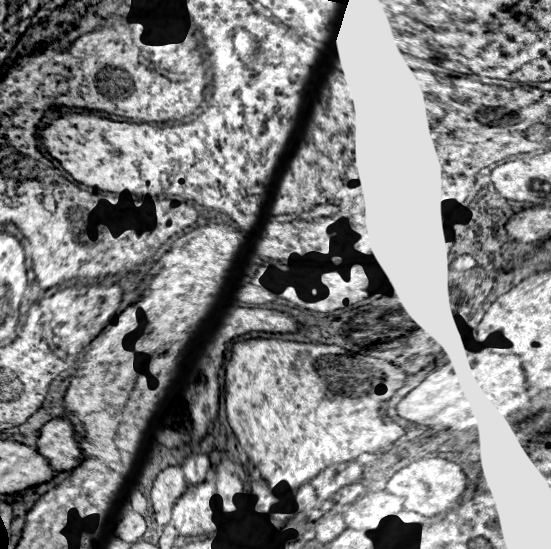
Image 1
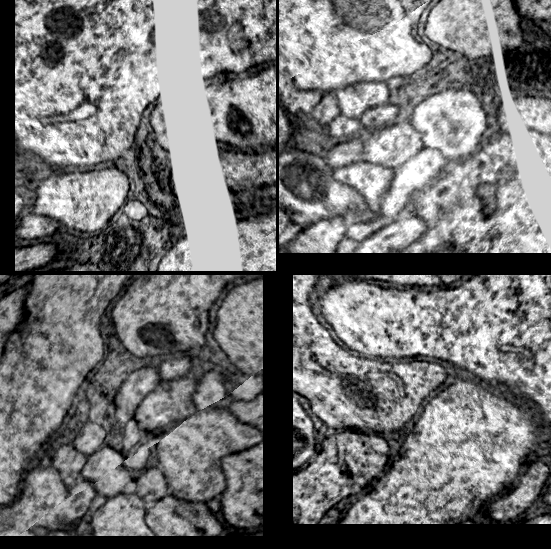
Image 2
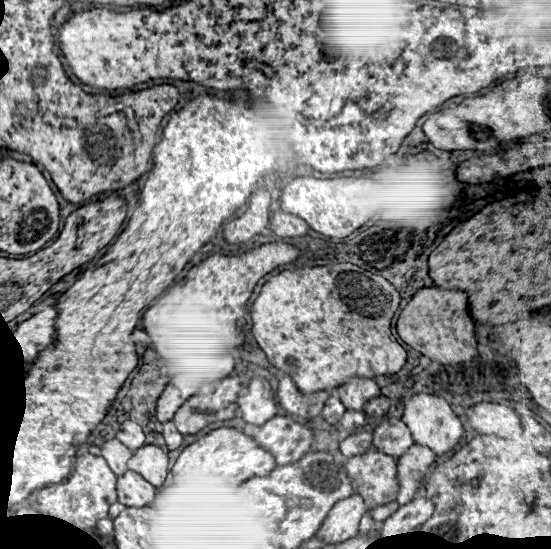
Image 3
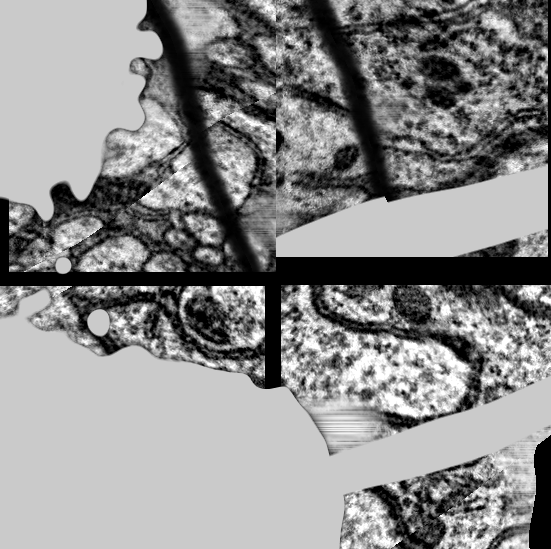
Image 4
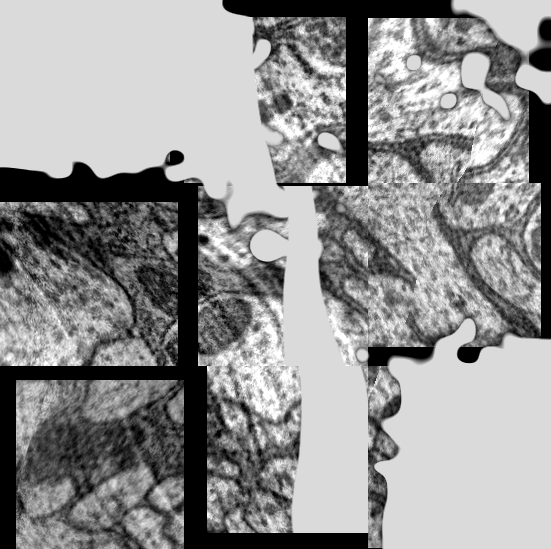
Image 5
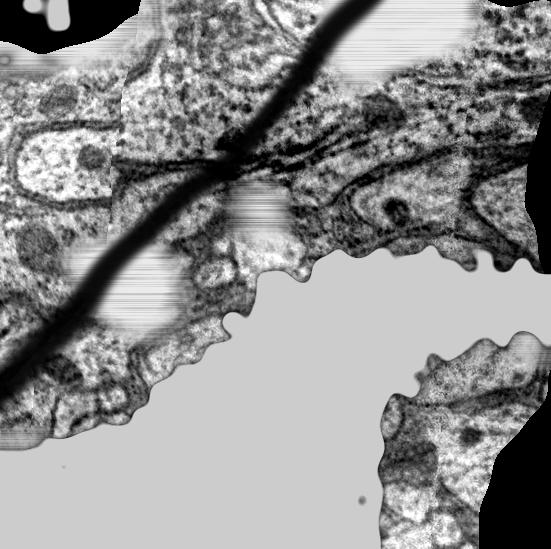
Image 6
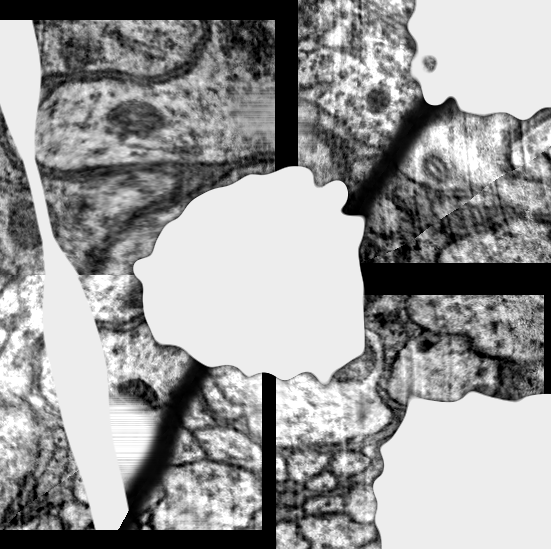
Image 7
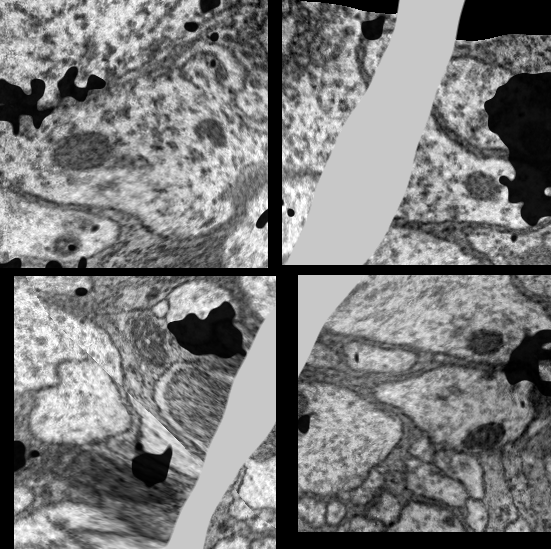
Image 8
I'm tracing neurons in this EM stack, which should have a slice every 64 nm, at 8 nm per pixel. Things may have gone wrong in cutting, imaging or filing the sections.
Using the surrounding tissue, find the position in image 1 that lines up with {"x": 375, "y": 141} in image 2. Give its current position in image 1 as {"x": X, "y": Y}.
{"x": 356, "y": 511}

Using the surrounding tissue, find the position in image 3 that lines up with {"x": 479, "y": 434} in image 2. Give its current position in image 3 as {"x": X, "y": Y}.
{"x": 215, "y": 152}

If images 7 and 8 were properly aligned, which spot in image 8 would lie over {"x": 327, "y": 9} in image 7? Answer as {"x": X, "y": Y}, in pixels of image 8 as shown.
{"x": 247, "y": 45}

